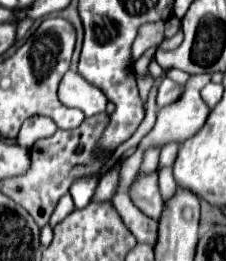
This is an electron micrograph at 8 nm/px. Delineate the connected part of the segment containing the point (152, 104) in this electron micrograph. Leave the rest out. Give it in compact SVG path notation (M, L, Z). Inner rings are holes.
M166 69L162 76L155 79L154 84L148 94L147 102L144 105L145 117L142 123L139 125L133 136L116 149L110 161L106 164L106 166L104 166L104 168L102 168L102 172L106 172L106 170L108 170L108 168L110 168L112 164L114 164L114 160L118 160L118 158L122 156L122 154L125 151L137 145L142 140L142 138L153 128L156 122L156 115L157 115L157 109L156 109L157 90L162 80L167 76L168 71L169 69Z

